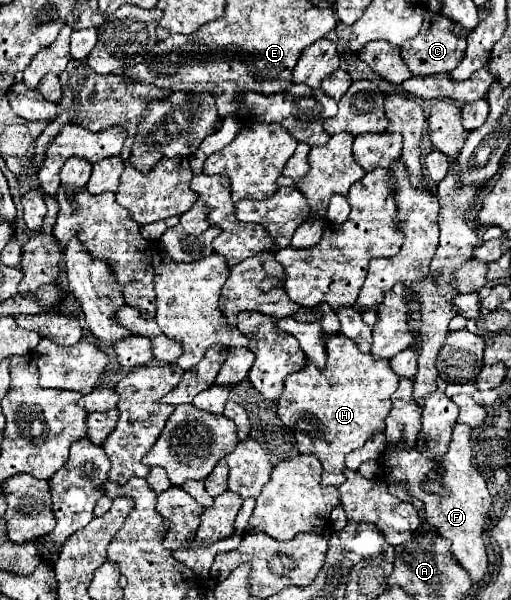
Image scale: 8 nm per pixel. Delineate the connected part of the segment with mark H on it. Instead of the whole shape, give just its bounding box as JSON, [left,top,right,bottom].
[278,334,400,486]

